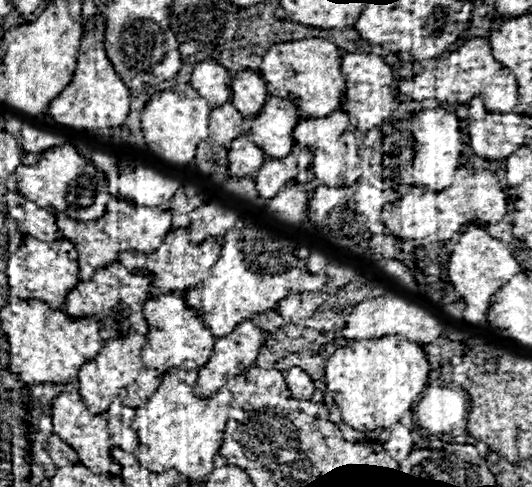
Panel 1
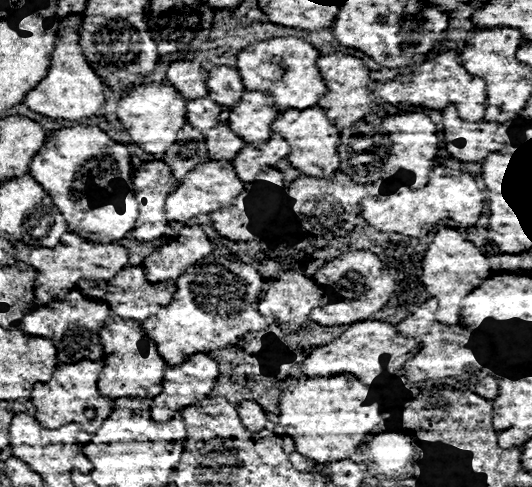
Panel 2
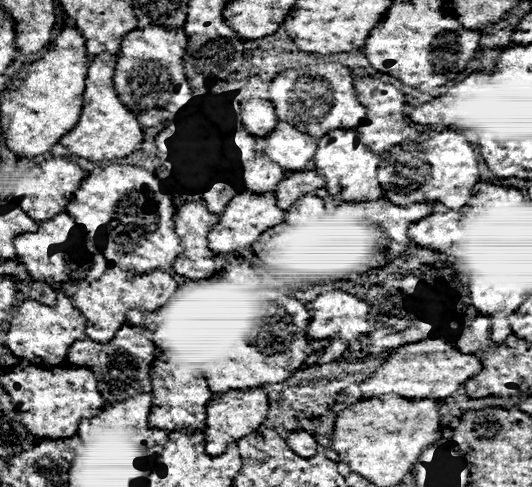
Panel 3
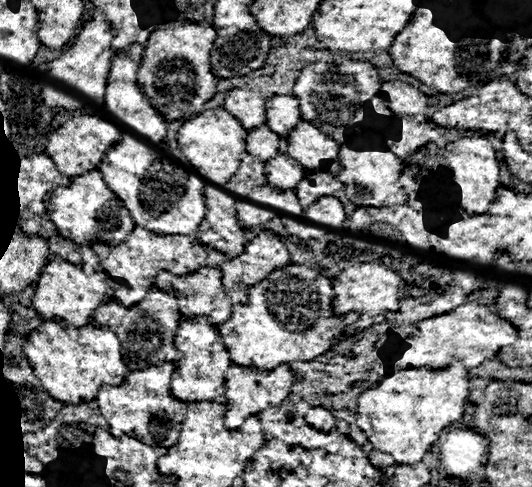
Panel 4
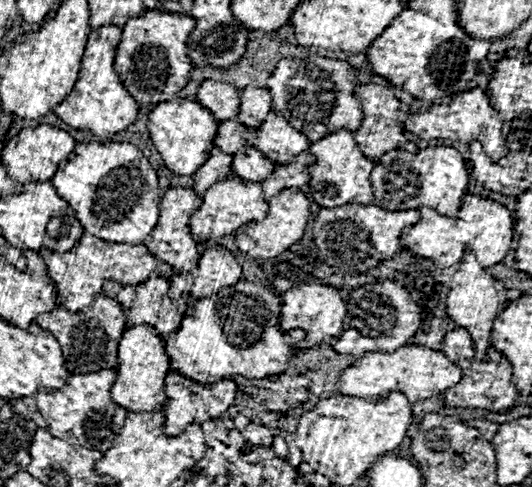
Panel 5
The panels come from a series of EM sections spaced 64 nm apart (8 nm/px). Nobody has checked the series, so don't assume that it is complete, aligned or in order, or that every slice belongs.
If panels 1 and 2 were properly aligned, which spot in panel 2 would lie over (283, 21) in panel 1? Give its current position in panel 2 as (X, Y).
(258, 22)

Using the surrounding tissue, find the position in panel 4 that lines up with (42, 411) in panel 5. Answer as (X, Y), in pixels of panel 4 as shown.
(104, 411)

